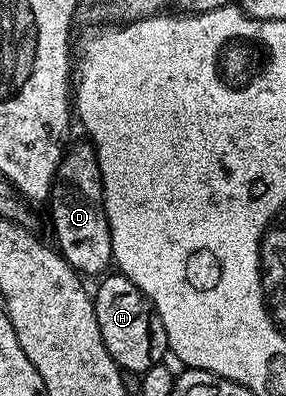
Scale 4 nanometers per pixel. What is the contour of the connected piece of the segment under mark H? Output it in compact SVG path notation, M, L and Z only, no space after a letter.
M120 274L106 275L101 282L97 292L95 288L92 293L93 309L99 322L99 334L103 334L103 342L113 361L124 371L139 373L160 364L163 354L169 351L169 343L167 334L159 331L155 323L153 305L150 304L148 296L139 291L126 276Z

